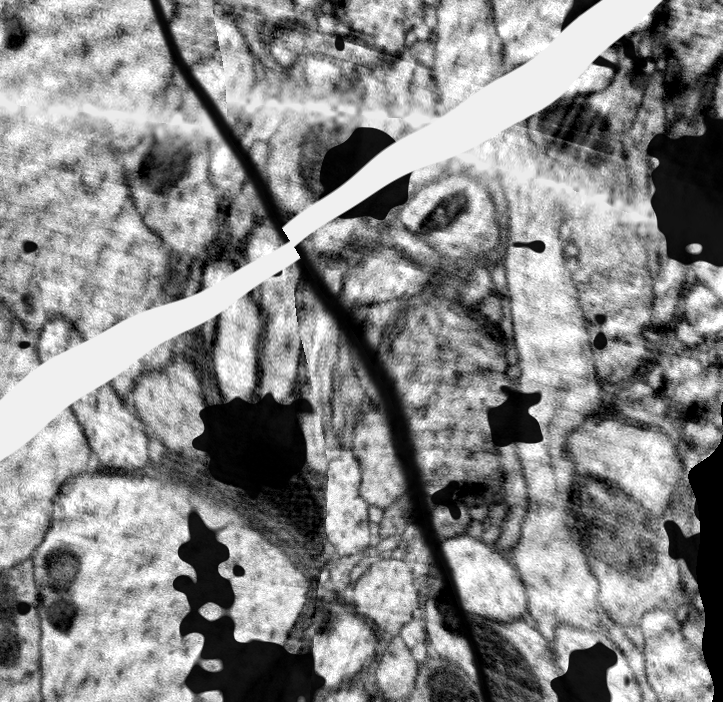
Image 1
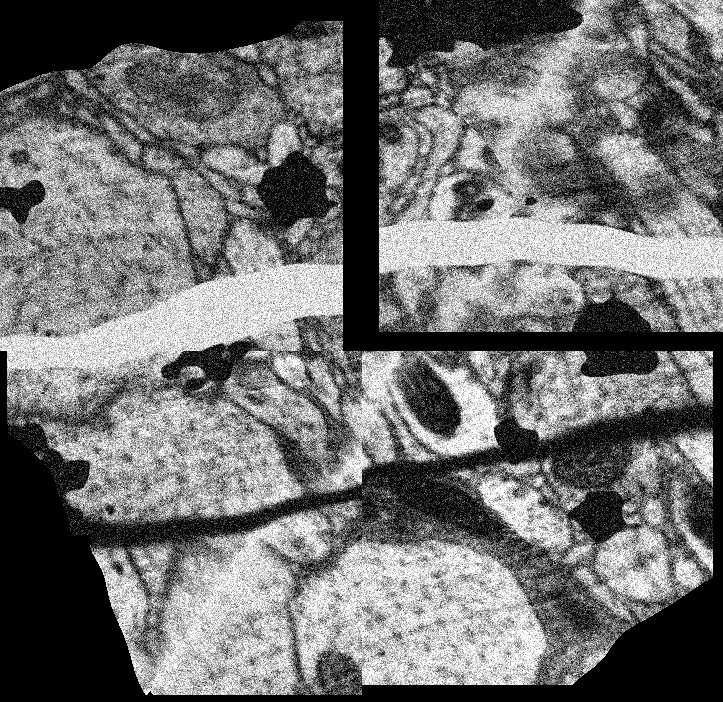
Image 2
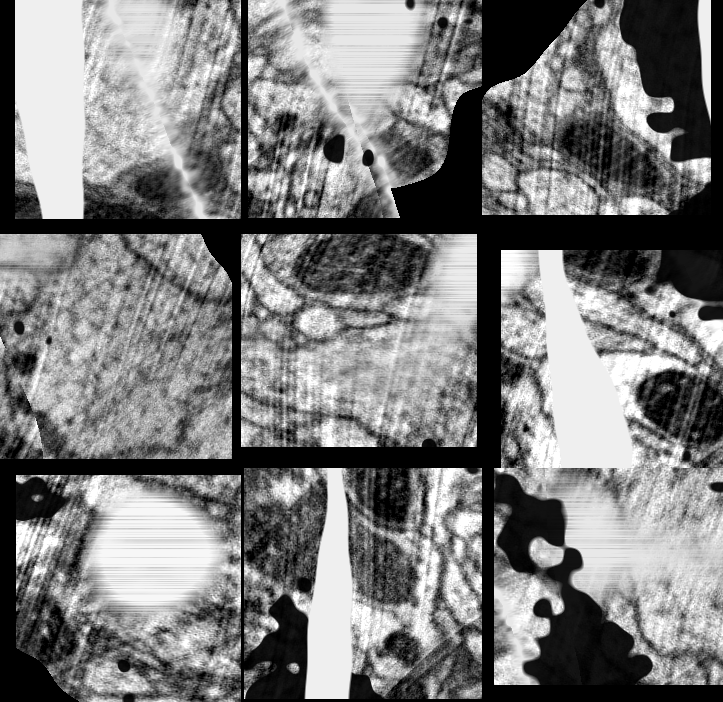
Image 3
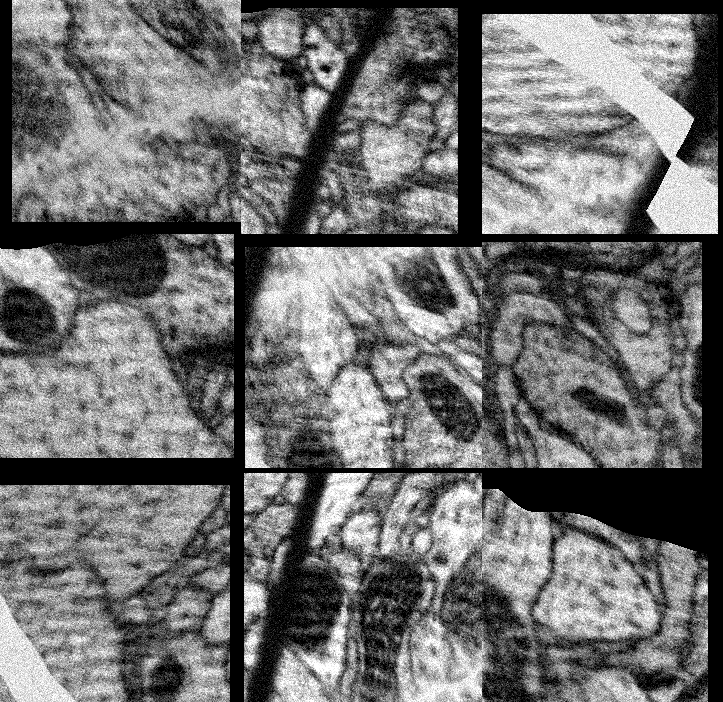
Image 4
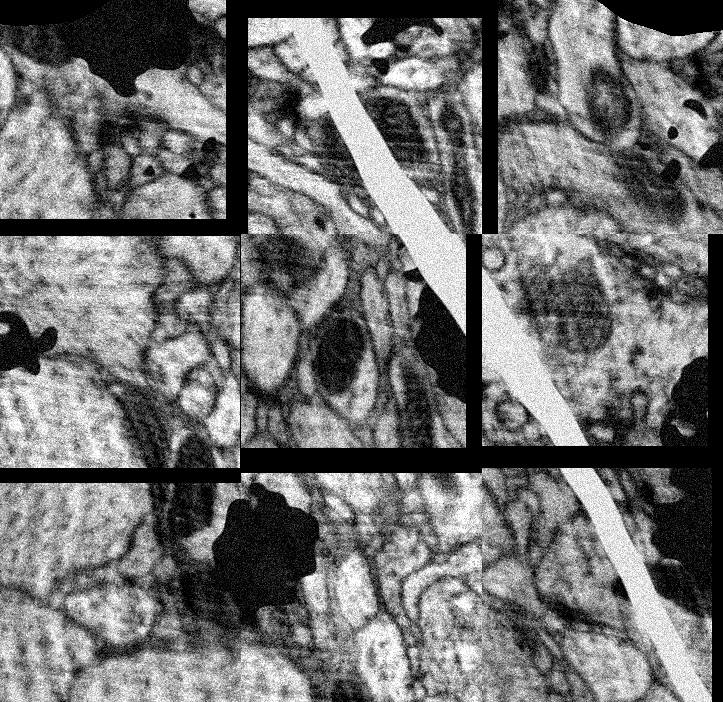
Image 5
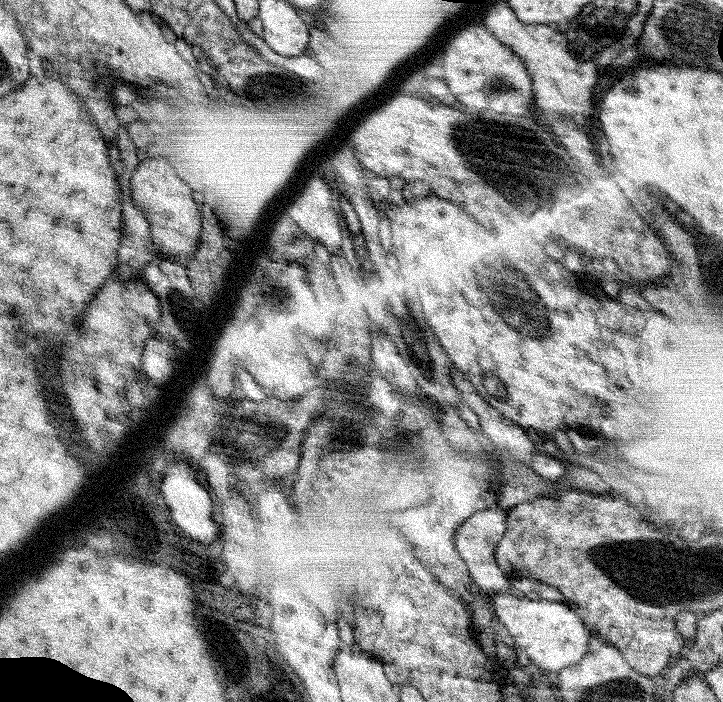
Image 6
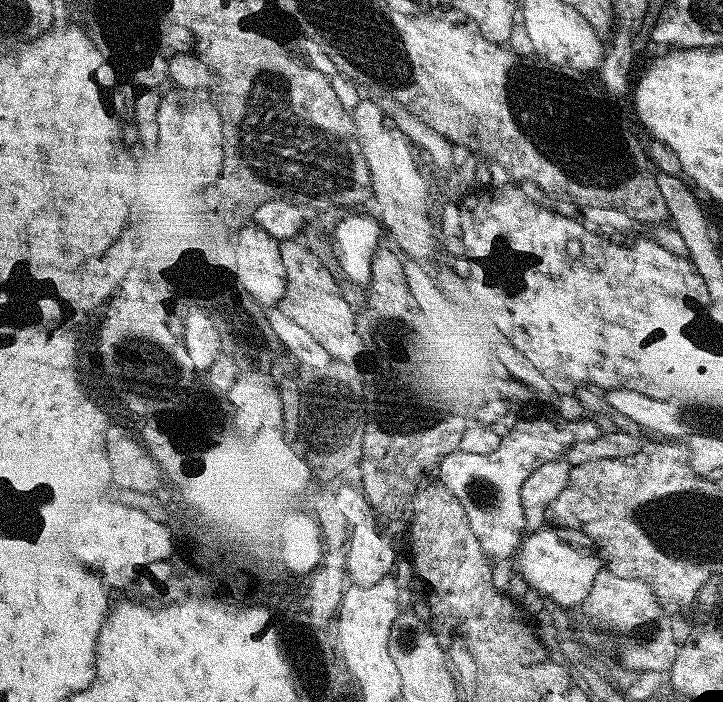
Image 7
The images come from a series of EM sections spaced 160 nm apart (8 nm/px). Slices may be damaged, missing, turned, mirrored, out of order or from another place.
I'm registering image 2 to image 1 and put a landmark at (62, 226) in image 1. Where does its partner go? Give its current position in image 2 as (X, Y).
(202, 454)

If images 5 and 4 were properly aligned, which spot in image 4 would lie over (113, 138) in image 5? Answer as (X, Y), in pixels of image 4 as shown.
(191, 378)

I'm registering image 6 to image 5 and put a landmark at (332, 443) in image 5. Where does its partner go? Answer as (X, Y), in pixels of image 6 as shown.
(290, 368)

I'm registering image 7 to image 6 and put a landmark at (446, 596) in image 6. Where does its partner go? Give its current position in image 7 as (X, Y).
(492, 536)

